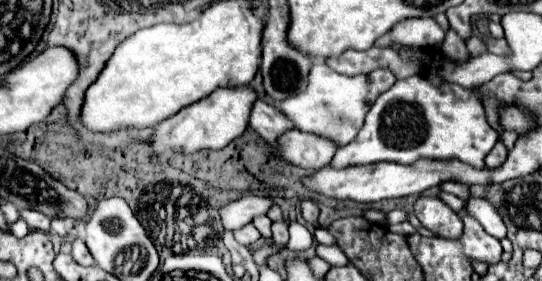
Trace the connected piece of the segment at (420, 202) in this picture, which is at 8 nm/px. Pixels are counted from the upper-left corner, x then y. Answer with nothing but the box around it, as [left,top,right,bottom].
[414,198,462,238]

